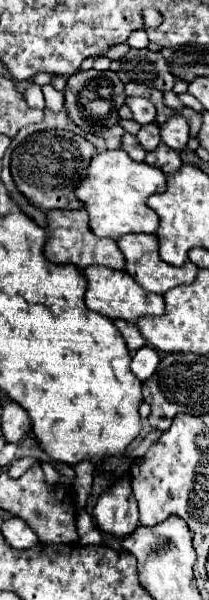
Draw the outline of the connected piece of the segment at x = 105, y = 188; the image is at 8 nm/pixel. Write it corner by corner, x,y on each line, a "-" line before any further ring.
122,149
100,151
88,165
88,175
76,187
76,199
88,211
88,225
96,237
118,239
128,233
156,233
158,215
146,207
146,197
162,193
166,177
160,169
132,161

